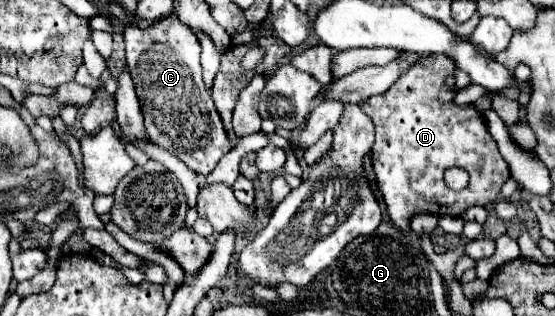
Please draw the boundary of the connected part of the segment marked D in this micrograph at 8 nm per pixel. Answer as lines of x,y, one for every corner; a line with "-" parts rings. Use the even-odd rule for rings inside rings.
424,55
424,61
418,61
404,77
400,77
396,85
392,85
392,89
388,89
380,97
370,97
368,101
364,101
364,105
360,105
362,111
372,119
376,129
376,141
372,147
372,167
376,173
376,185
384,197
392,223
404,231
410,229
410,219
416,213
460,217
472,205
484,207
498,197
500,187
510,179
510,167
502,159
496,141
488,133
482,113
476,111
472,105
458,107
452,103
454,91
444,85
444,79
448,75
454,75
454,67
456,65
452,65
448,57
-
448,167
462,167
468,171
470,183
466,189
452,191
446,187
442,177

